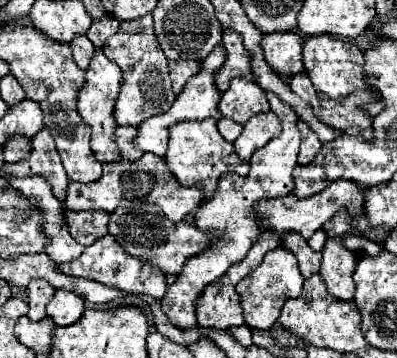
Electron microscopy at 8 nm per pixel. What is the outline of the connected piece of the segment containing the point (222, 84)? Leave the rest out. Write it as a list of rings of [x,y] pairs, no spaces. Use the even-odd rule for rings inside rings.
[[[223,31],[223,45],[227,49],[227,57],[225,63],[221,65],[219,71],[215,71],[215,85],[217,89],[223,93],[229,89],[231,79],[235,77],[249,77],[251,79],[251,71],[249,71],[249,53],[243,47],[241,35],[235,31]]]

